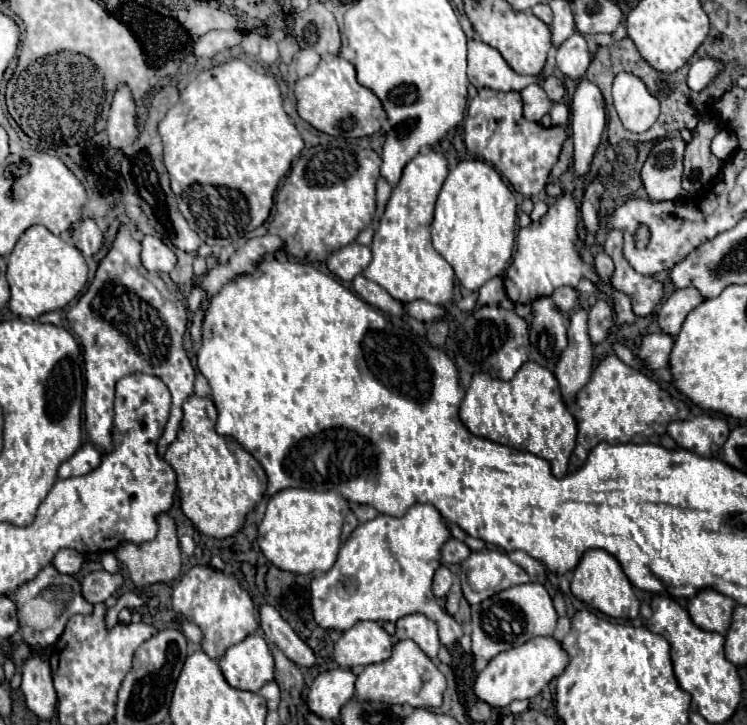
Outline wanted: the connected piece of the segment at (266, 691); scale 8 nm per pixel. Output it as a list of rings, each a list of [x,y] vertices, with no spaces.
[[[274,681],[266,683],[260,691],[258,691],[266,701],[268,701],[268,709],[276,709],[278,707],[278,701],[280,701],[280,689]]]

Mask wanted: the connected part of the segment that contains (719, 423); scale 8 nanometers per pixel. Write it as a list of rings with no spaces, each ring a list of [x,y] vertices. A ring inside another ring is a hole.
[[[700,415],[694,419],[670,423],[668,435],[678,443],[678,447],[710,459],[720,457],[730,431],[724,419]]]

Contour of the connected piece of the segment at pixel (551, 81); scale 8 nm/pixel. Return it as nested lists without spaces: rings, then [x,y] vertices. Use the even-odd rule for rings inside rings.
[[[554,75],[546,77],[546,81],[544,81],[542,89],[546,91],[546,95],[548,95],[548,99],[550,99],[552,103],[556,103],[556,101],[562,101],[562,97],[566,95],[564,83],[562,83],[558,77],[554,77]]]

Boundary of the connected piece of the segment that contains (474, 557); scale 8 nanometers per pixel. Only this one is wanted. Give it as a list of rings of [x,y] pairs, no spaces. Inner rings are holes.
[[[486,549],[474,551],[466,561],[462,561],[460,583],[466,601],[470,605],[478,605],[498,591],[530,583],[530,577],[506,553]]]

